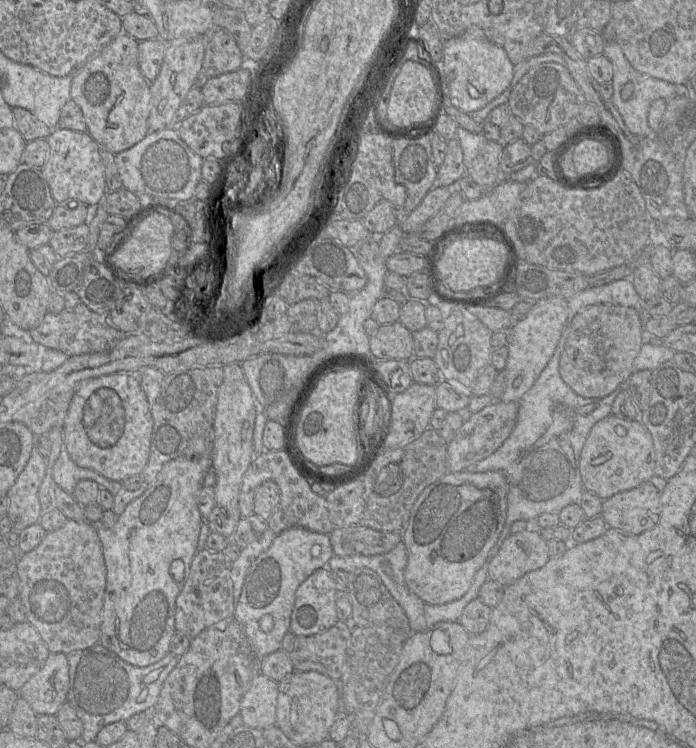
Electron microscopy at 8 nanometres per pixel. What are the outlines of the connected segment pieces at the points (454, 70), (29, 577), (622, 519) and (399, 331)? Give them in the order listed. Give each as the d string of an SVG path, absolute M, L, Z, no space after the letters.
M477 25L443 43L443 79L448 85L451 103L465 113L483 108L510 85L514 64L501 46L491 42Z
M68 520L60 529L48 532L36 548L19 554L16 575L26 621L37 629L51 653L69 654L100 643L107 570L95 526Z
M648 481L603 500L601 517L608 528L639 535L658 524L661 510L661 491Z
M399 321L380 325L376 334L370 337L370 350L379 360L412 360L414 358L413 333Z

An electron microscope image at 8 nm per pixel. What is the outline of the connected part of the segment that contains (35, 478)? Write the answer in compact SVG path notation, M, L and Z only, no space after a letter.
M34 445L24 470L7 492L9 498L7 516L13 524L14 531L21 532L39 522L43 513L38 491L44 480L46 468L47 459Z

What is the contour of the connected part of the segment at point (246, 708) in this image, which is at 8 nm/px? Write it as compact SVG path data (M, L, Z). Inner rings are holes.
M259 674L245 692L240 707L244 725L251 728L267 728L276 725L276 708L279 683Z

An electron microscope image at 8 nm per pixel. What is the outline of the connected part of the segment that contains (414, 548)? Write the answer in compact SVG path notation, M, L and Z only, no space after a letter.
M499 471L448 472L426 487L402 532L408 554L404 572L408 589L431 605L450 603L466 594L504 529L507 495L508 482Z

